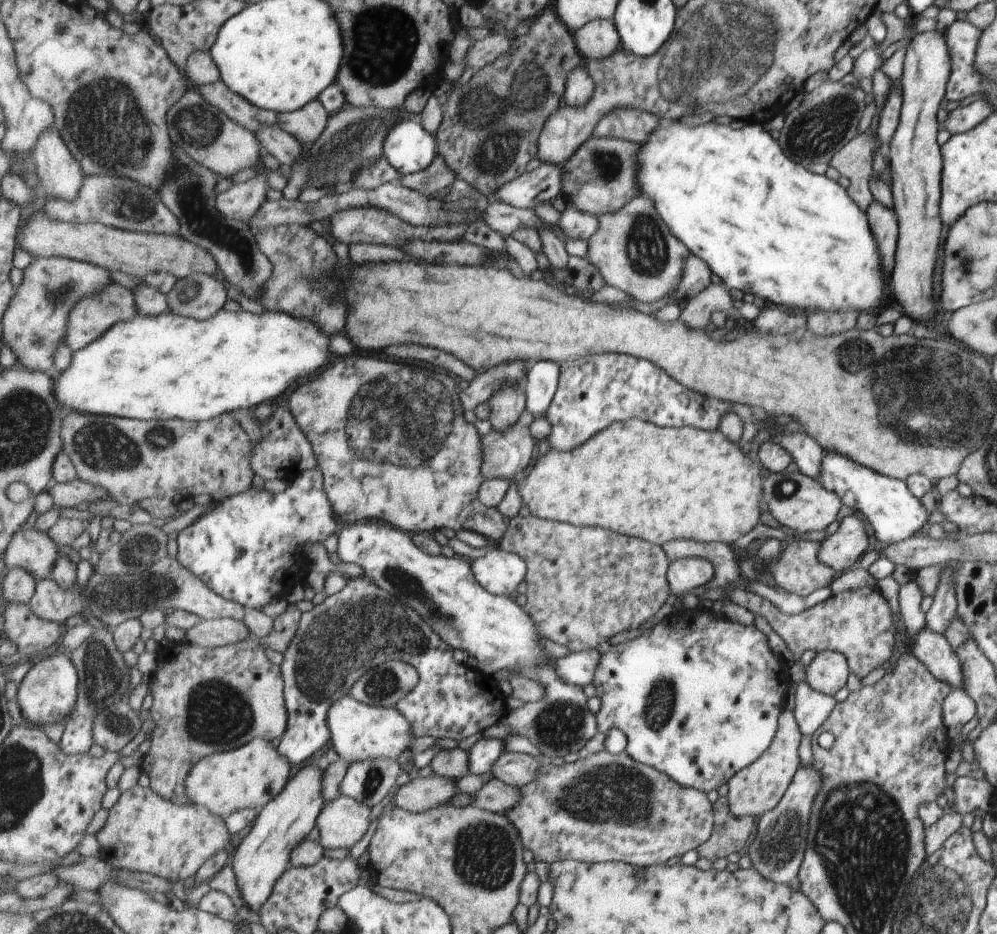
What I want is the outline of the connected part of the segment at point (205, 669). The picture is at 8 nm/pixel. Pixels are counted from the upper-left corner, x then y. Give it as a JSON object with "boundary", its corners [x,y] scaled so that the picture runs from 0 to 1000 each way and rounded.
{"boundary":[[[247,686],[214,694],[189,693],[179,700],[170,700],[163,713],[157,717],[151,743],[153,753],[149,760],[156,777],[151,789],[151,801],[143,809],[141,823],[151,842],[162,853],[176,861],[192,861],[187,845],[190,828],[210,808],[230,805],[250,797],[256,788],[272,793],[282,790],[289,776],[290,764],[285,744],[286,728],[281,712],[274,711],[266,696],[258,687]]]}

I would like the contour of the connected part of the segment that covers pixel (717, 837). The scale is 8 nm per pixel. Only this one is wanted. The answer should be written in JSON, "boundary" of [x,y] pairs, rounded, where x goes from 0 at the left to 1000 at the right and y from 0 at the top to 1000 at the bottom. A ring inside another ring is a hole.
{"boundary":[[[720,852],[716,861],[716,890],[715,898],[711,904],[704,904],[698,908],[700,919],[707,919],[711,923],[740,912],[747,906],[748,896],[753,890],[753,882],[748,879],[739,879],[732,872],[728,852]]]}

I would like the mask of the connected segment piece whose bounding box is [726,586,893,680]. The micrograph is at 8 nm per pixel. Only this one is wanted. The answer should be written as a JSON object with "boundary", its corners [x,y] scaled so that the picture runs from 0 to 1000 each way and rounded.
{"boundary":[[[737,628],[730,634],[728,642],[737,646],[756,658],[763,660],[771,672],[787,688],[788,695],[801,707],[806,696],[817,698],[829,695],[845,699],[852,708],[853,716],[863,728],[876,716],[886,713],[896,700],[896,666],[890,645],[881,632],[864,628],[860,632],[841,634],[827,642],[803,654],[799,658],[788,658],[762,638]]]}

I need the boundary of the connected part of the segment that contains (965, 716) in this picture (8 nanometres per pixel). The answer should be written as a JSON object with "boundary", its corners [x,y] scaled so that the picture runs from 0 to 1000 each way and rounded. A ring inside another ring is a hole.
{"boundary":[[[953,736],[953,743],[945,753],[945,774],[956,790],[962,790],[964,779],[979,767],[979,756],[970,742],[960,736]]]}

